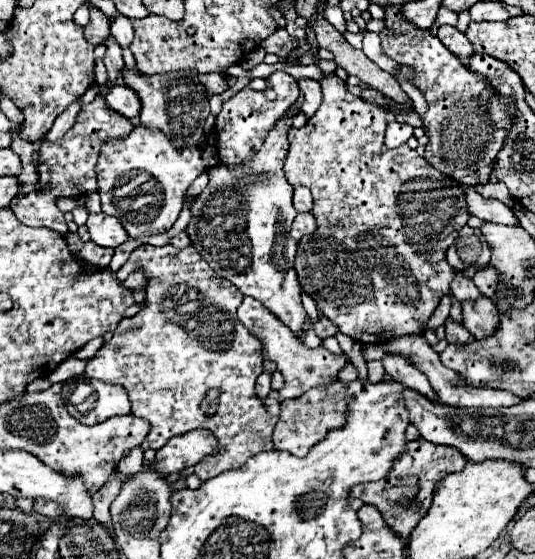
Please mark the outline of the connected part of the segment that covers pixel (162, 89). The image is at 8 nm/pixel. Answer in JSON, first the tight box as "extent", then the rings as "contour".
{"extent":[123,69,229,147],"contour":[[[123,69],[123,83],[133,89],[141,101],[141,123],[145,127],[157,127],[165,131],[177,143],[177,147],[197,145],[203,135],[203,125],[211,115],[209,99],[213,95],[221,95],[229,89],[227,79],[219,73],[199,73],[193,69],[173,71],[165,75],[143,75],[137,69]]]}

